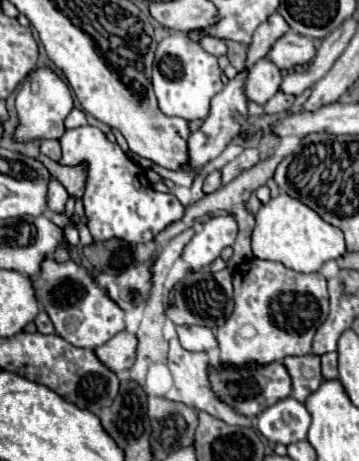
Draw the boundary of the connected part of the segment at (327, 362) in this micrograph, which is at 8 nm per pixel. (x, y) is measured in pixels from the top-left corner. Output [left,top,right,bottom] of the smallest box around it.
[322,353,338,379]

